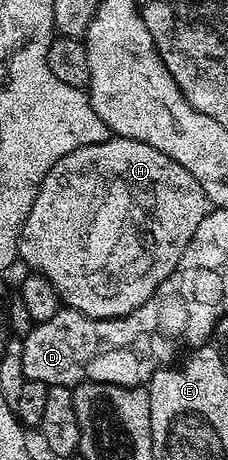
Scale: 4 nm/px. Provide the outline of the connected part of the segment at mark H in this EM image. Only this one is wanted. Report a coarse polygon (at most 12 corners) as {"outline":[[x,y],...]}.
{"outline":[[148,143],[78,147],[17,256],[95,320],[173,274],[209,201]]}

